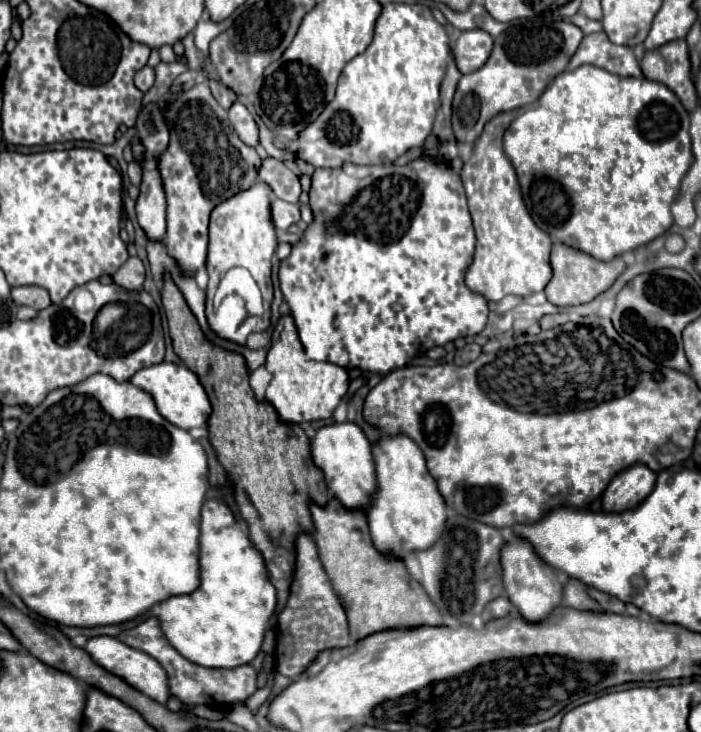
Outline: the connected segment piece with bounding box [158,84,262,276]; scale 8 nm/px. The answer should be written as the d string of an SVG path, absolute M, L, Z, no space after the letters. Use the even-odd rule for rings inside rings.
M196 84L176 96L166 110L166 124L170 142L158 162L168 212L164 246L176 264L180 264L188 276L194 276L206 264L208 218L212 208L226 198L248 190L258 180L262 160L254 148L232 134L228 112L220 108L206 84Z

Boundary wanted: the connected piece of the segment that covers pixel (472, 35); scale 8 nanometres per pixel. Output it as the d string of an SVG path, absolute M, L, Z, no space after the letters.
M484 30L462 32L452 48L458 70L462 74L468 74L474 72L476 68L482 68L492 52L492 46L494 46L492 36L488 36L488 32Z

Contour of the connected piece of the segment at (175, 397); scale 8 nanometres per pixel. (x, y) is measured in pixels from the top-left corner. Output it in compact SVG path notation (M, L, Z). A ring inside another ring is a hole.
M160 362L148 368L142 368L140 372L136 372L130 382L138 388L142 388L144 392L148 392L158 408L158 412L174 426L190 430L190 428L206 428L208 416L212 412L212 406L208 402L208 396L198 380L198 376L194 372L190 372L186 366L178 366L178 364L170 364L170 362Z

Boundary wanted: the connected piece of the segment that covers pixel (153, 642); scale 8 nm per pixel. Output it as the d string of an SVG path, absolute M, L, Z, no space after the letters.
M148 618L144 622L140 622L138 626L124 630L118 636L120 642L142 650L146 654L150 654L152 658L156 658L162 668L168 672L168 686L170 686L170 694L180 698L186 706L194 706L194 704L214 704L216 708L228 708L232 702L244 702L250 694L256 692L256 670L250 664L244 666L236 666L236 668L204 668L198 666L190 660L186 660L184 656L180 656L170 642L166 640L158 618Z

